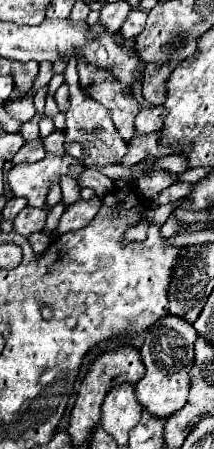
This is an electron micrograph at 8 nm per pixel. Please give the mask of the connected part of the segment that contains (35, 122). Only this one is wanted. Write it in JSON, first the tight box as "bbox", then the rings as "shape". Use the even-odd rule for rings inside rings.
{"bbox":[19,114,41,142],"shape":[[[36,114],[31,121],[22,124],[22,129],[20,129],[19,134],[22,134],[26,142],[35,140],[38,137],[40,137],[40,132],[39,132],[40,119],[41,115]]]}

